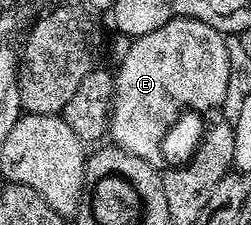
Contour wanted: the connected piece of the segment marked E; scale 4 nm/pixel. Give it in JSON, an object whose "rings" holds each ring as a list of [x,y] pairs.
{"rings":[[[177,16],[165,22],[165,26],[157,26],[144,36],[136,36],[129,46],[129,54],[118,61],[119,72],[114,73],[115,98],[111,105],[109,136],[114,147],[123,148],[129,154],[149,162],[149,166],[162,169],[163,139],[167,131],[179,120],[179,115],[186,108],[195,112],[207,112],[210,108],[218,109],[226,98],[229,85],[230,54],[226,49],[227,36],[213,26],[201,22],[197,18]]]}

